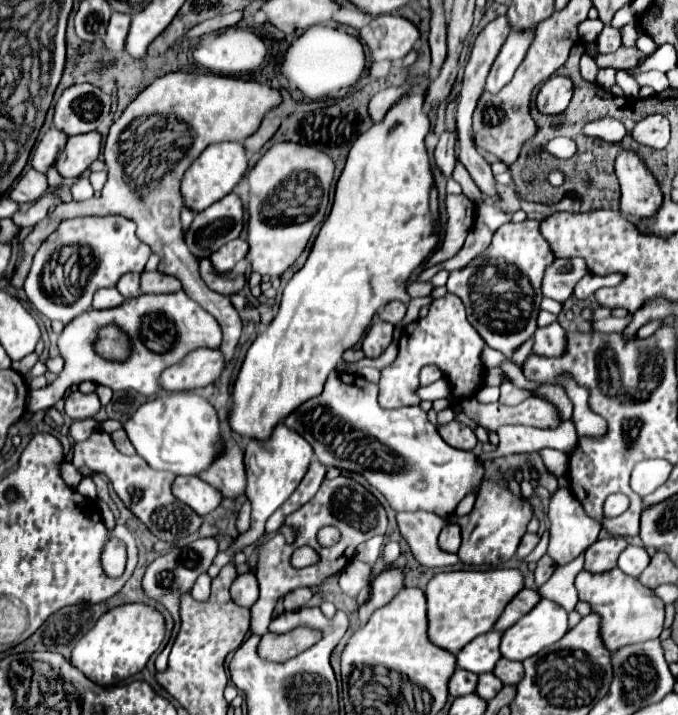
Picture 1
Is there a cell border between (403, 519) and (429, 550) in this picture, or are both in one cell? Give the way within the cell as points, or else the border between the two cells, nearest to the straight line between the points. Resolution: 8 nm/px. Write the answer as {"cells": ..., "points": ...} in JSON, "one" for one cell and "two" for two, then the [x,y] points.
{"cells":"one","points":[[423,531]]}

